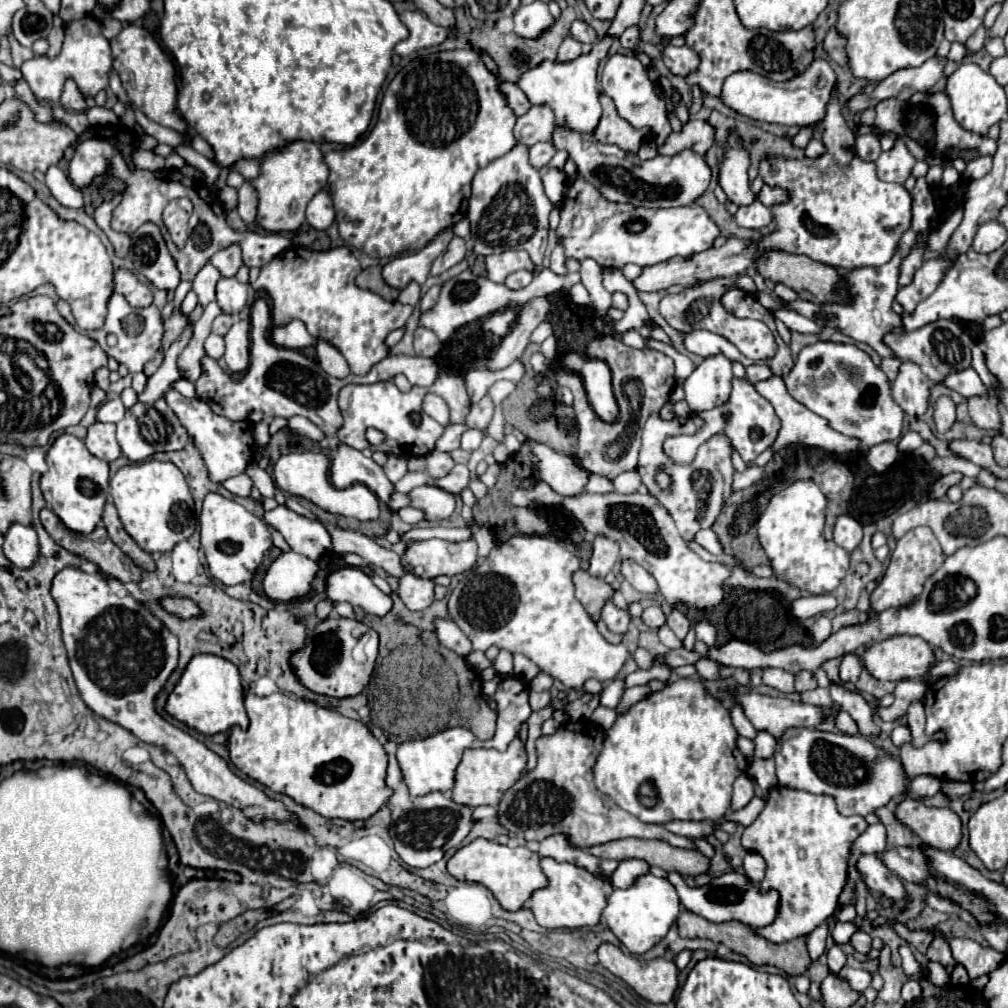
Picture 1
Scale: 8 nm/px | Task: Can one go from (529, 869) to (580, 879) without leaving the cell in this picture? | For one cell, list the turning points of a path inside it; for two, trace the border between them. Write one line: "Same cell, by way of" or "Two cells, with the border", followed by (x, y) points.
Two cells, with the border (523, 907), (524, 903), (533, 895), (533, 892), (547, 887), (548, 880), (541, 868), (540, 857)

